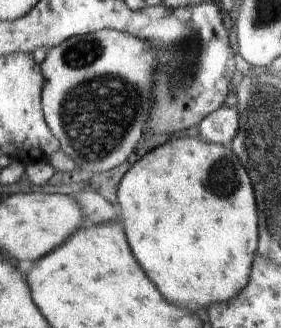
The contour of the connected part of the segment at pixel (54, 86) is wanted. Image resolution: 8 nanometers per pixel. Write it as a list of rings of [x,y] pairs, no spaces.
[[[107,28],[61,42],[59,46],[48,50],[39,66],[44,82],[41,106],[45,122],[57,138],[59,148],[74,161],[76,168],[99,174],[125,162],[139,144],[145,132],[145,118],[153,108],[151,84],[155,70],[155,50],[152,50],[152,45],[127,32]]]

